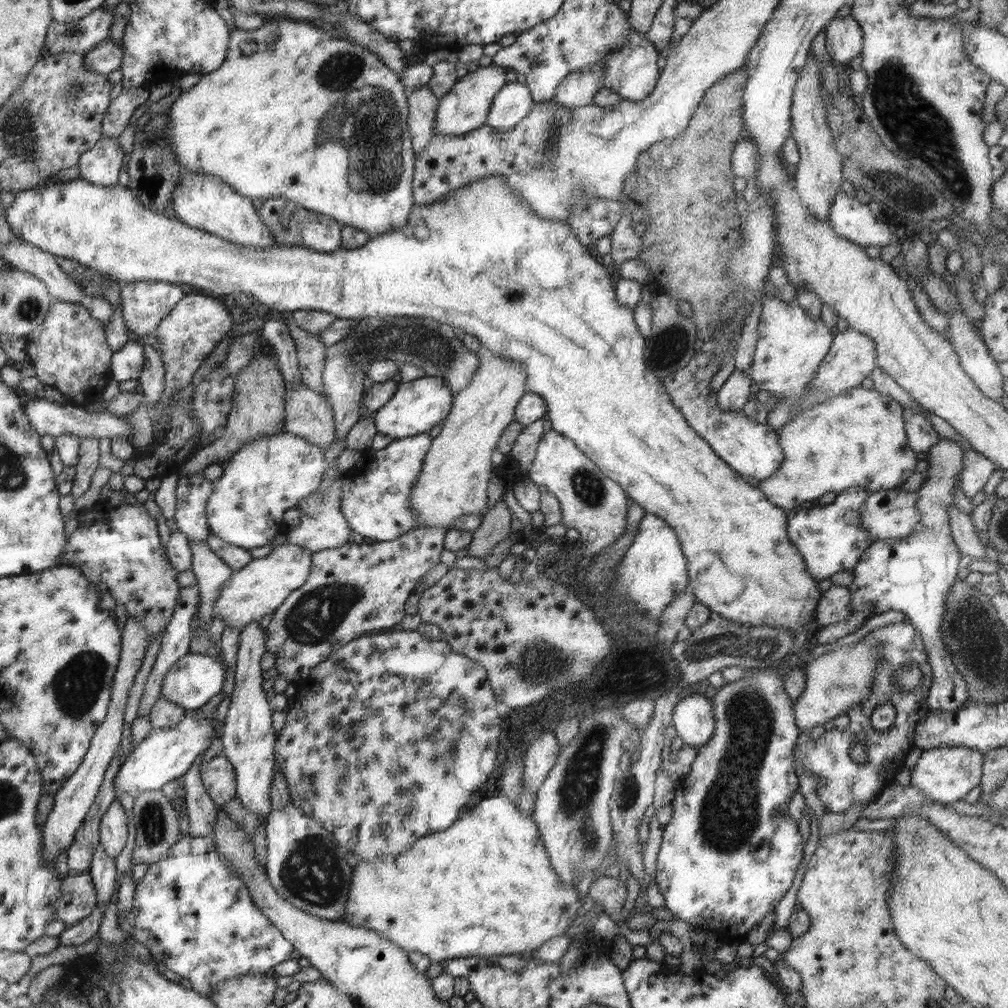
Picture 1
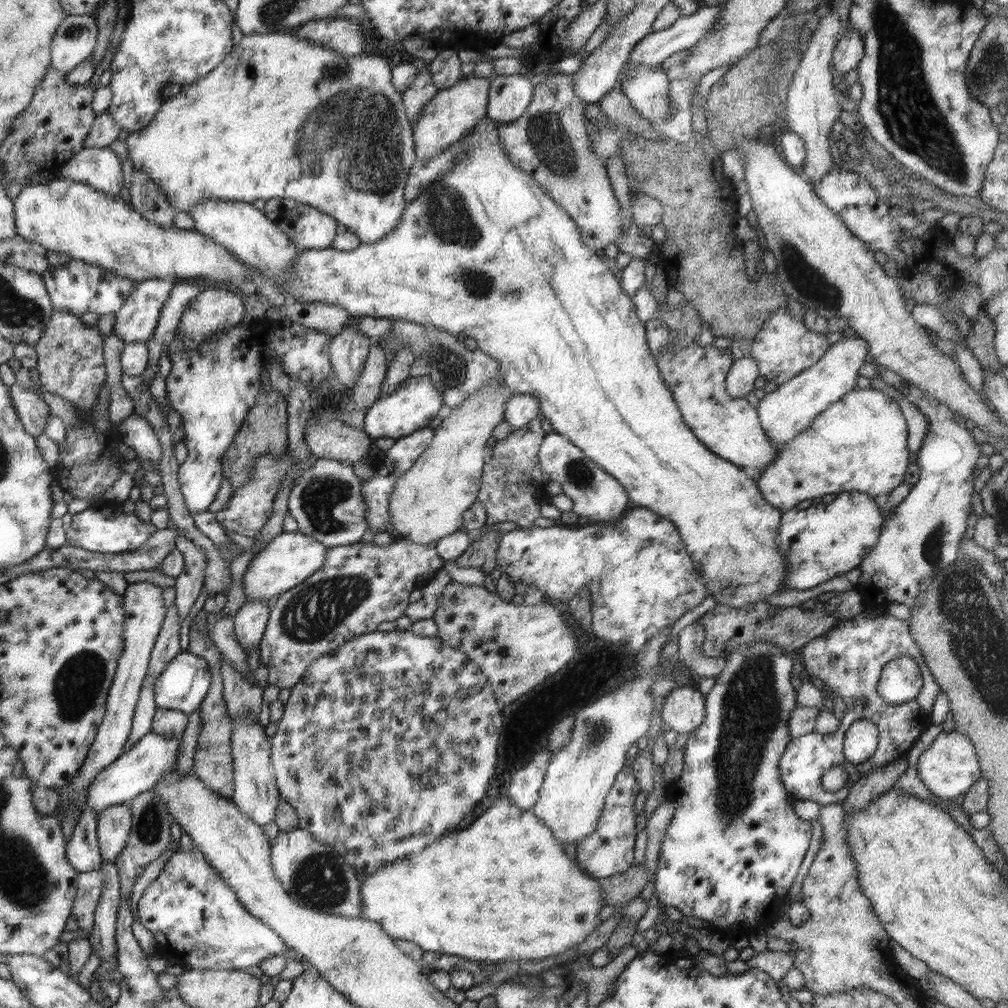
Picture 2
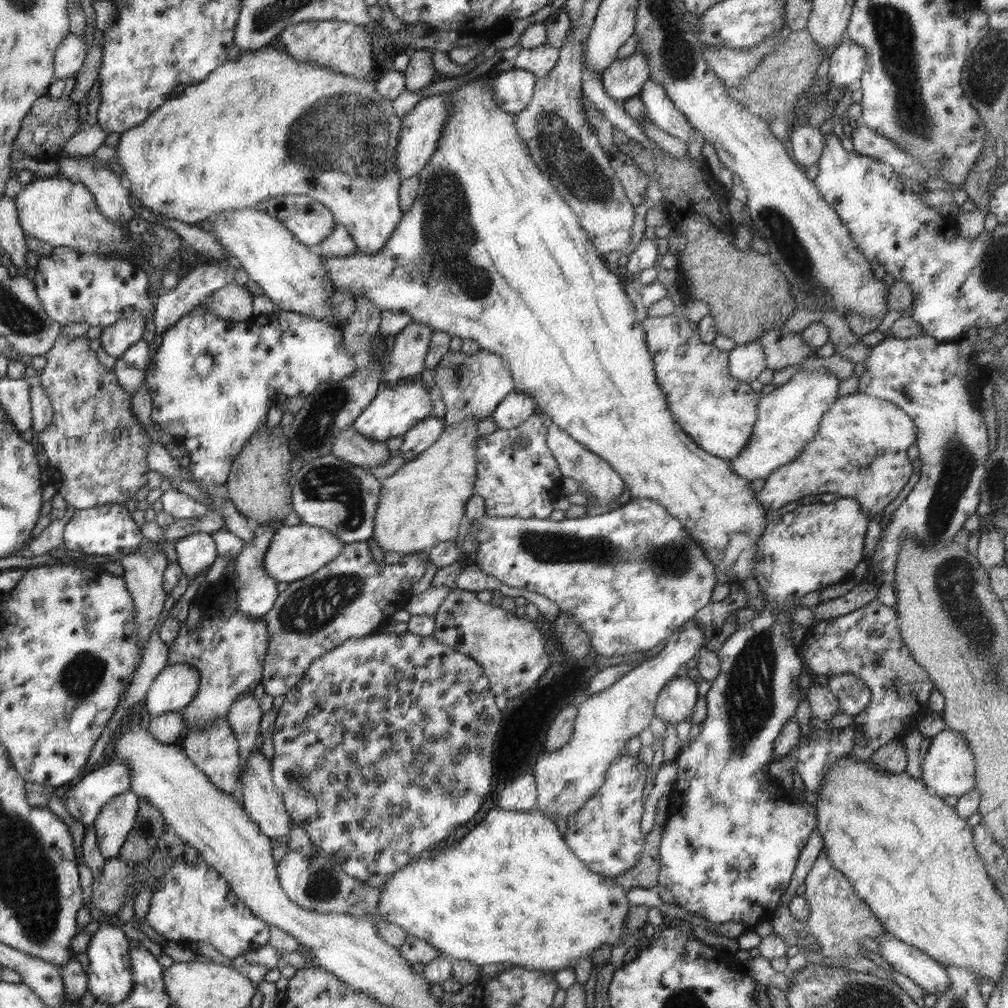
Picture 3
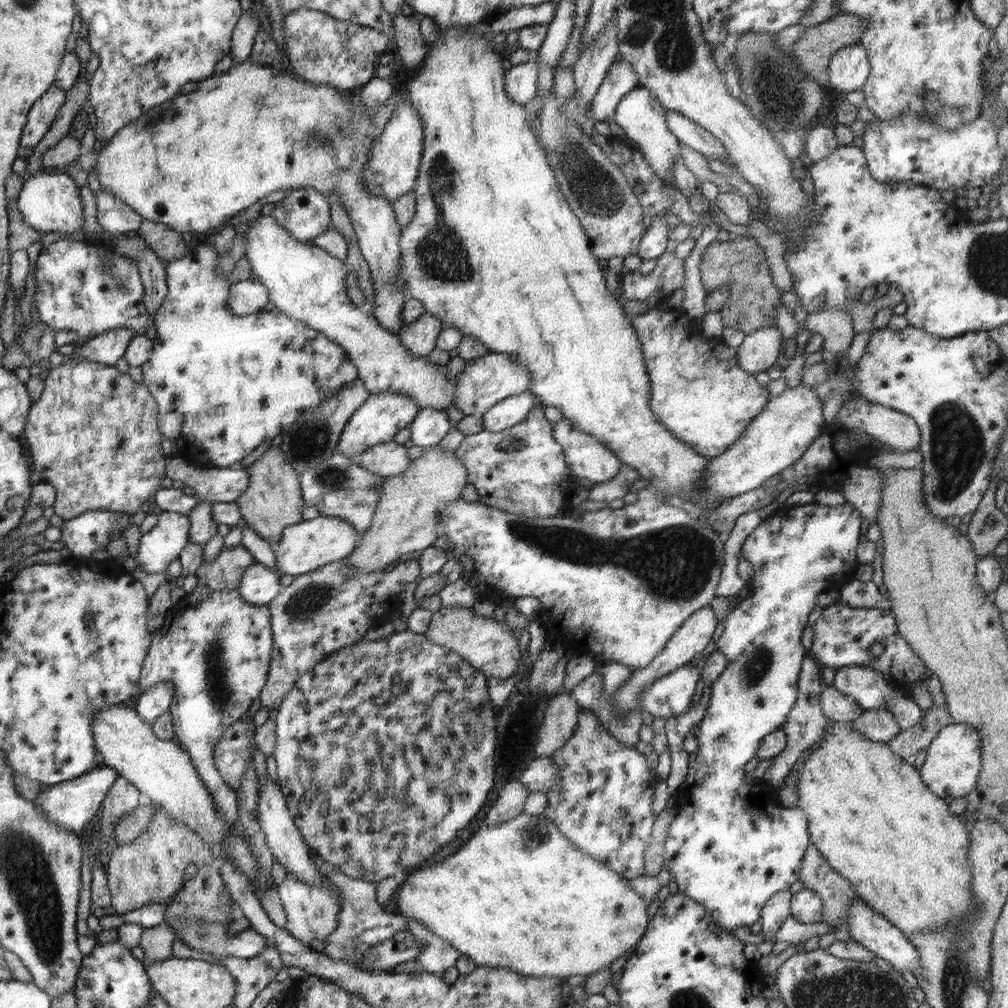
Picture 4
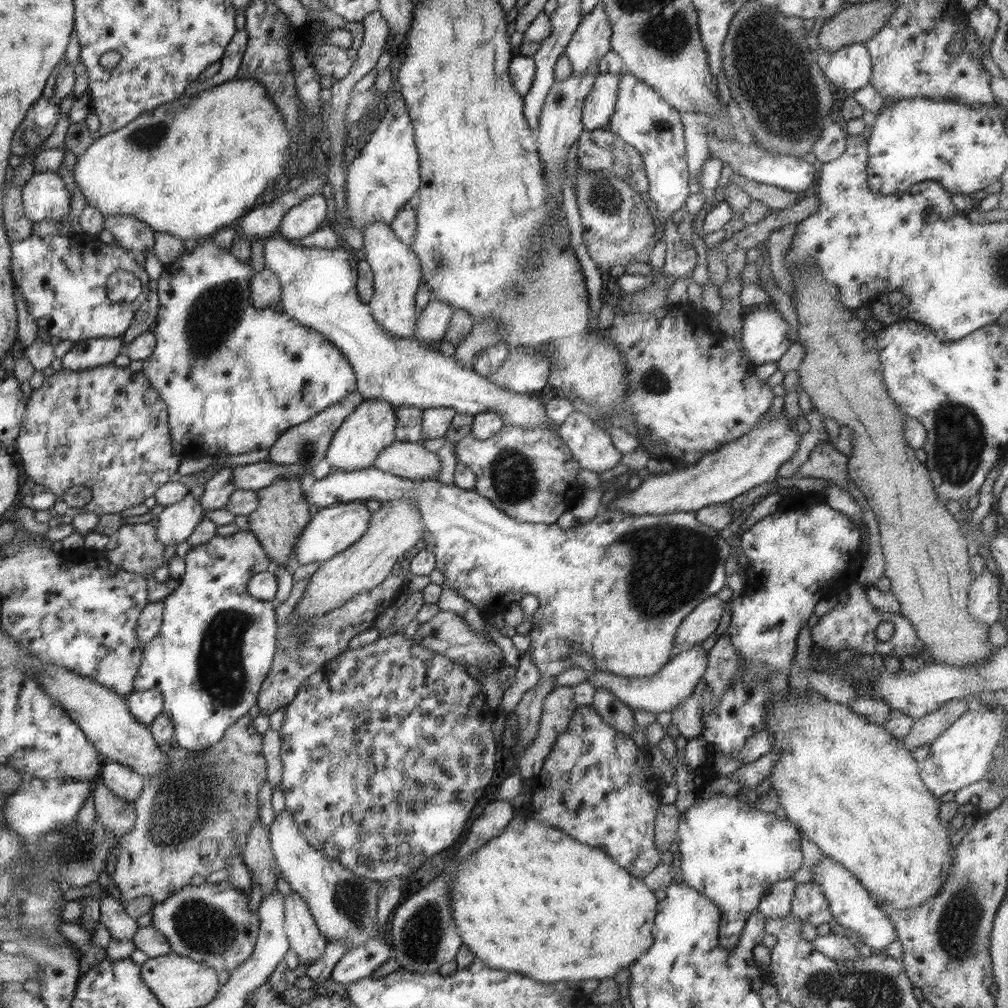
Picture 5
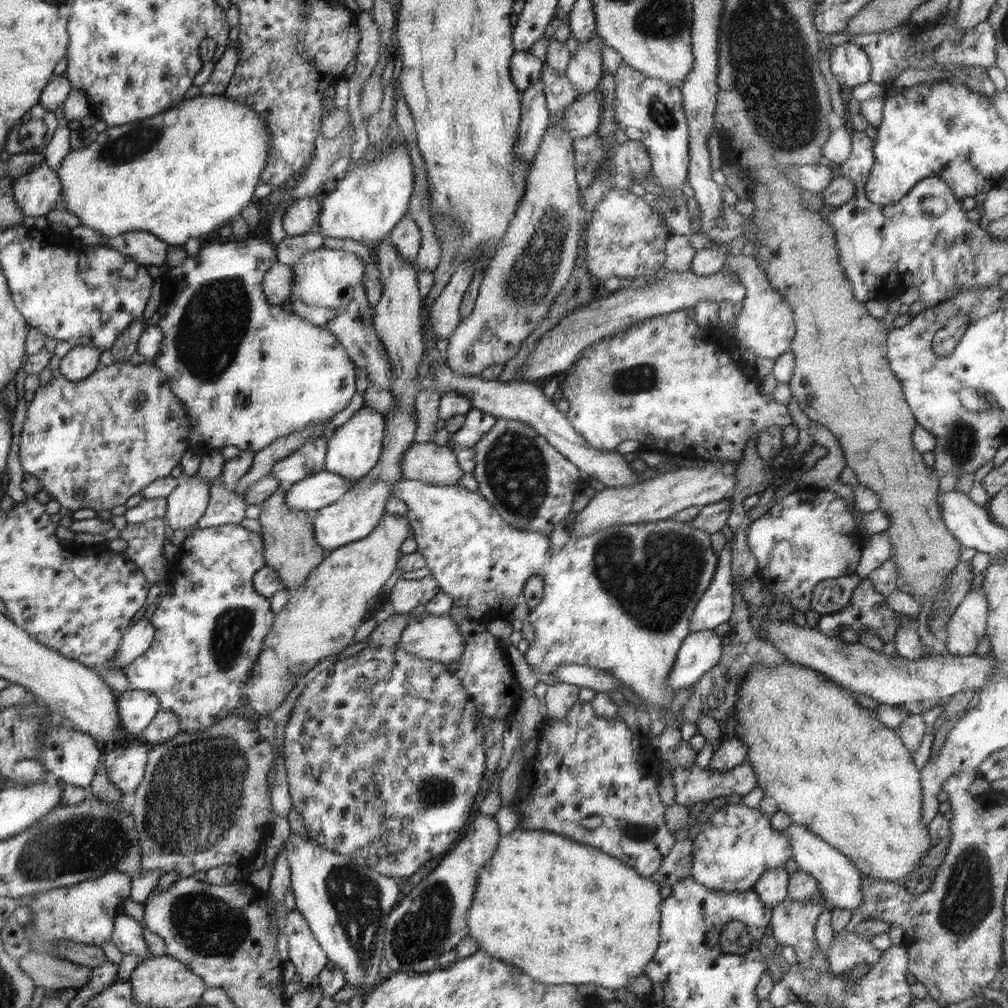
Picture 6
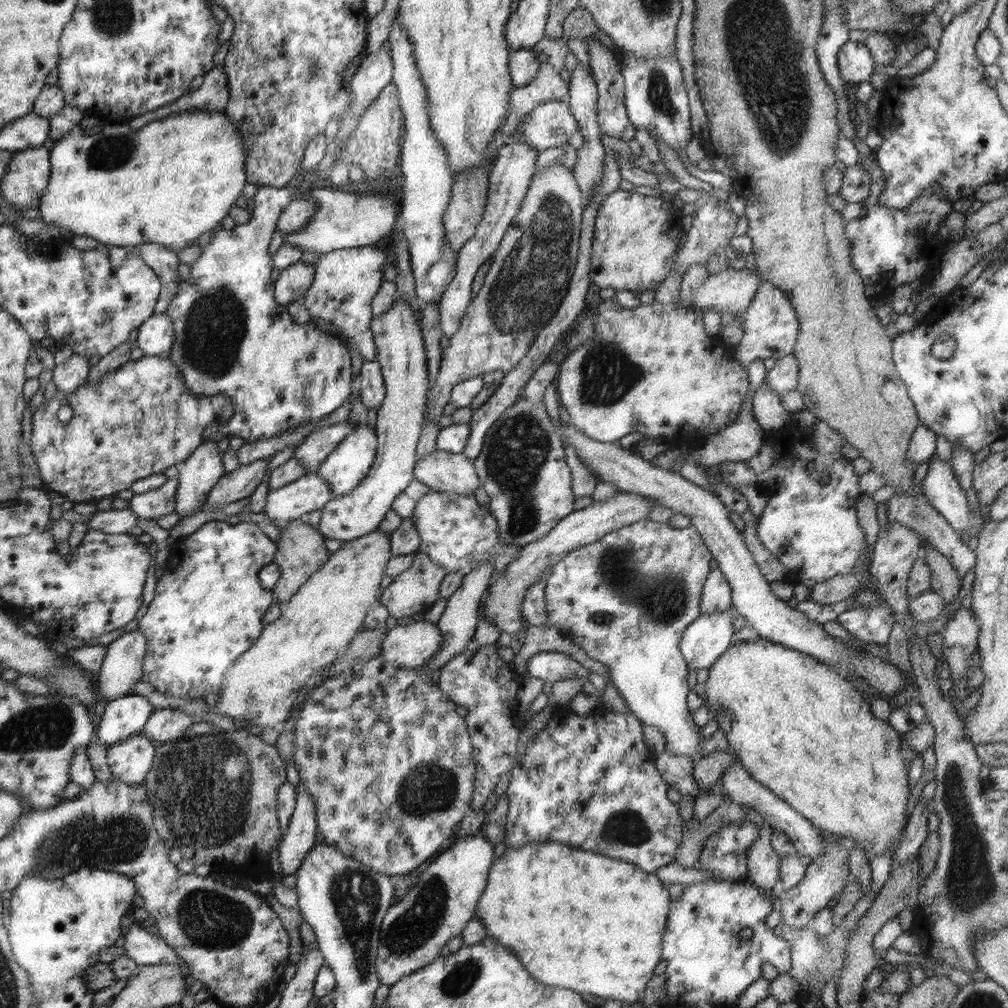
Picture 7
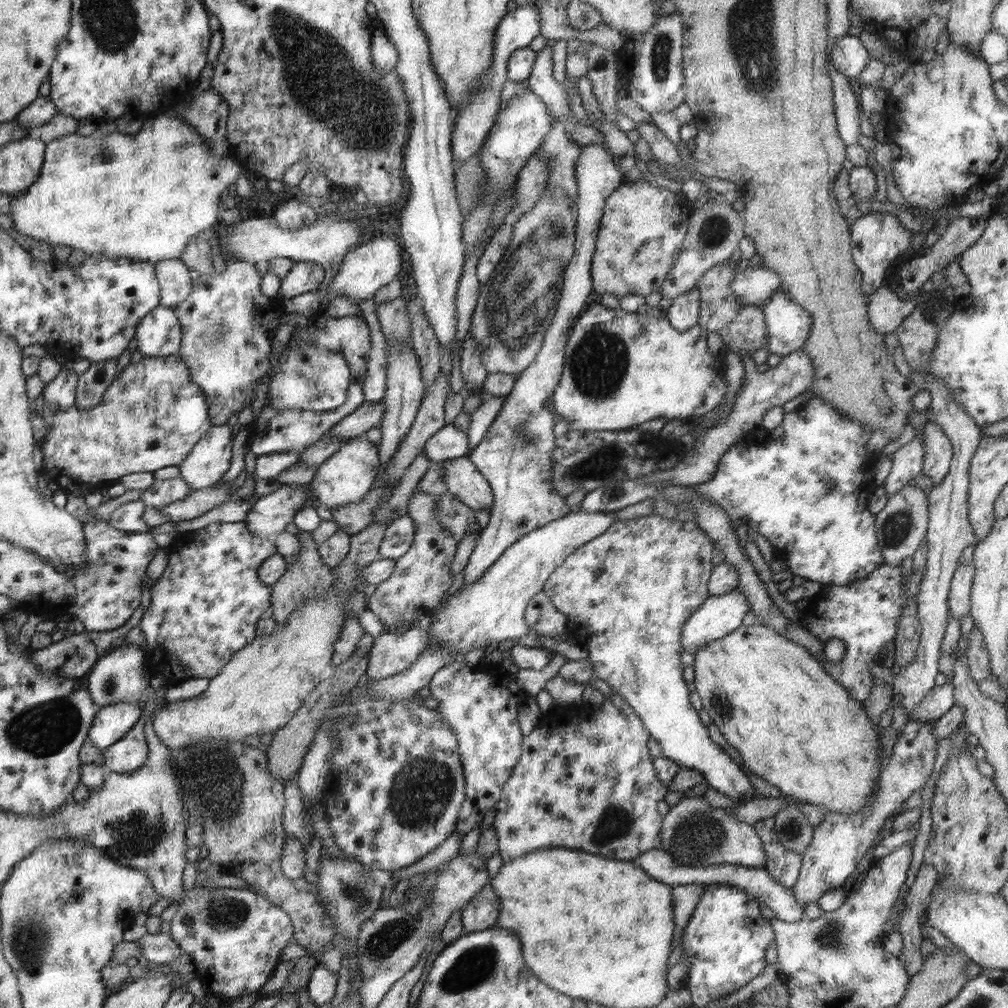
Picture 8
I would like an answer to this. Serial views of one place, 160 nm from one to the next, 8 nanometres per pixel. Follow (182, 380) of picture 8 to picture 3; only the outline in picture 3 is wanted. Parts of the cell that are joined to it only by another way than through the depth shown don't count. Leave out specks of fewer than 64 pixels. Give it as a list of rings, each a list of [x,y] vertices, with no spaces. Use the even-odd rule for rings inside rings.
[[[59,332],[59,339],[45,357],[46,366],[37,377],[51,400],[53,419],[51,425],[32,436],[41,444],[48,460],[45,470],[48,472],[49,484],[64,498],[67,507],[82,510],[106,504],[128,506],[128,502],[132,500],[130,496],[134,496],[142,486],[148,484],[150,461],[147,456],[151,448],[146,425],[136,418],[132,410],[130,393],[120,386],[113,370],[106,370],[98,362],[96,354],[88,350],[86,333],[78,338],[68,339],[66,334]]]

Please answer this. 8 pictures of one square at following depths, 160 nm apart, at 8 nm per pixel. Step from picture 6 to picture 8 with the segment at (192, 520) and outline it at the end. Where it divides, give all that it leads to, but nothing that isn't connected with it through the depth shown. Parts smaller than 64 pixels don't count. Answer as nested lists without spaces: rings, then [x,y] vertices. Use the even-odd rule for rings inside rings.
[[[230,423],[212,425],[179,466],[180,476],[194,489],[212,487],[230,468]]]

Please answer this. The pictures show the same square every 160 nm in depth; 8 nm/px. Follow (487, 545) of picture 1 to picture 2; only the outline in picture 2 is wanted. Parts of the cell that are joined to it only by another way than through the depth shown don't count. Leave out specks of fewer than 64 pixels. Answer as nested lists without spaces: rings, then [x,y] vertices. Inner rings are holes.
[[[498,530],[488,531],[476,541],[471,540],[469,547],[455,560],[462,568],[479,568],[489,573],[497,565],[496,549],[500,536]]]

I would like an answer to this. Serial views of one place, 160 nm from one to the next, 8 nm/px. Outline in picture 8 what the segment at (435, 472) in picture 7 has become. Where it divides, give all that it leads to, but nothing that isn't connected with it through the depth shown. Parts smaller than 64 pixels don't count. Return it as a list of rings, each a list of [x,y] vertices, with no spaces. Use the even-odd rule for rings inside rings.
[[[468,456],[440,462],[444,465],[443,477],[447,492],[473,511],[488,510],[493,504],[493,494],[486,477],[474,466]]]

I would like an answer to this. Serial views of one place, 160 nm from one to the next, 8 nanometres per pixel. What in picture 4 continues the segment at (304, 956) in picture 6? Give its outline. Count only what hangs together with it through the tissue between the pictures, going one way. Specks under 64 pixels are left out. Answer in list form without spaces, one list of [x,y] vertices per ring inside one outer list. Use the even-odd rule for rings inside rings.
[[[287,873],[287,877],[276,887],[286,913],[285,929],[300,942],[309,946],[319,946],[328,936],[335,932],[338,925],[338,914],[341,911],[339,895],[327,884],[308,886],[300,882],[295,874]]]

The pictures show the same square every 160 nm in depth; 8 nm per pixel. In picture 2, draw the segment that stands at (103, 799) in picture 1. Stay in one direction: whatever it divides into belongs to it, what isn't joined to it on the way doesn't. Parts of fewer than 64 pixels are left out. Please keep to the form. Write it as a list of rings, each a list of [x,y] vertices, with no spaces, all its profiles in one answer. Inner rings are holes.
[[[86,806],[80,813],[67,843],[67,858],[80,872],[95,871],[102,867],[103,859],[97,839],[97,818],[98,812]]]

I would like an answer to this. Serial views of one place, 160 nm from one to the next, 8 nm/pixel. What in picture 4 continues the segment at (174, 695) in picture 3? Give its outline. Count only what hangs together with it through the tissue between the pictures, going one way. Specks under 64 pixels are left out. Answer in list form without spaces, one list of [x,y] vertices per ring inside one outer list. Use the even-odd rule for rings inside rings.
[[[161,682],[140,692],[140,696],[133,700],[132,706],[144,720],[152,724],[158,716],[169,712],[172,698],[174,698],[173,682]]]

